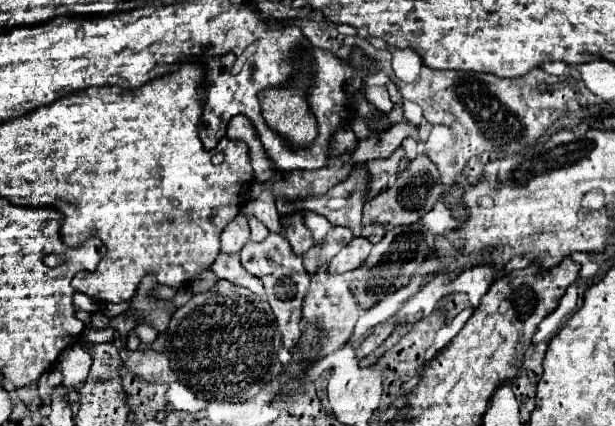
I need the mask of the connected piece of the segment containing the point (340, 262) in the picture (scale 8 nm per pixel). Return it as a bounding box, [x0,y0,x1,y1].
[330,236,372,272]

